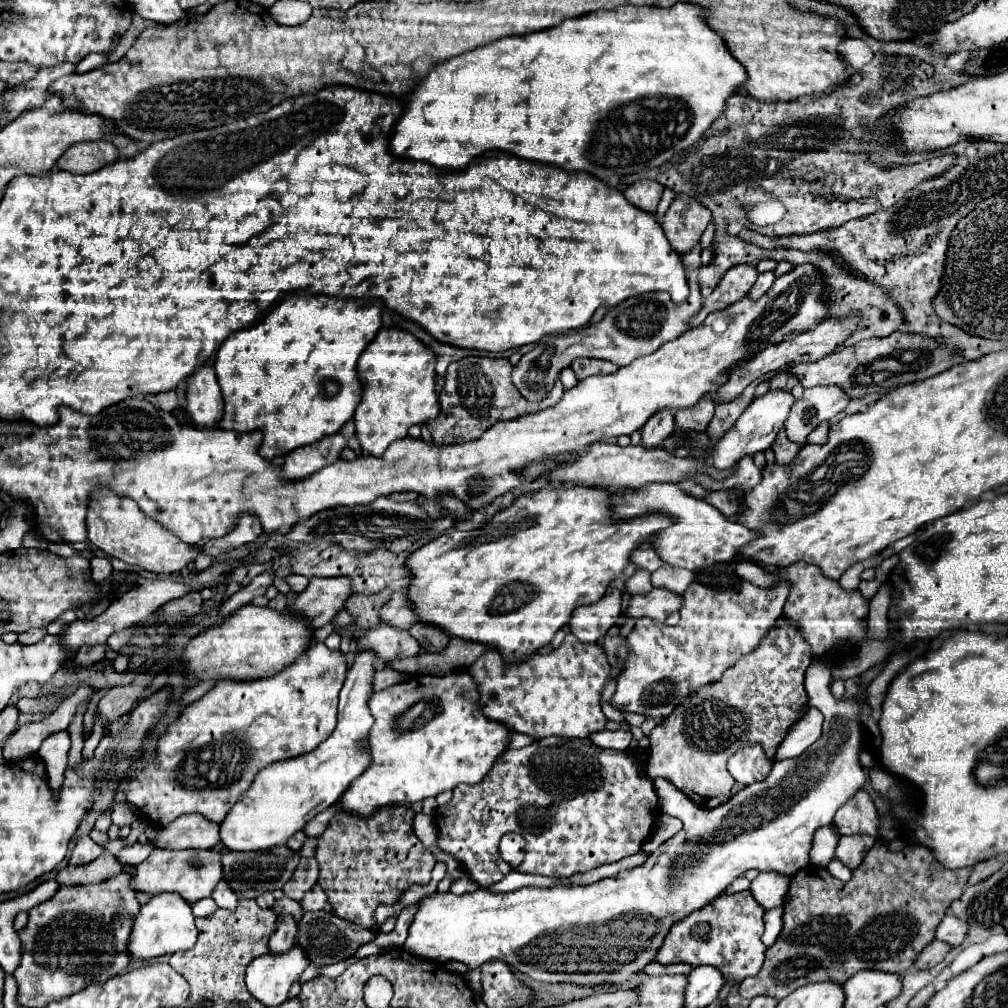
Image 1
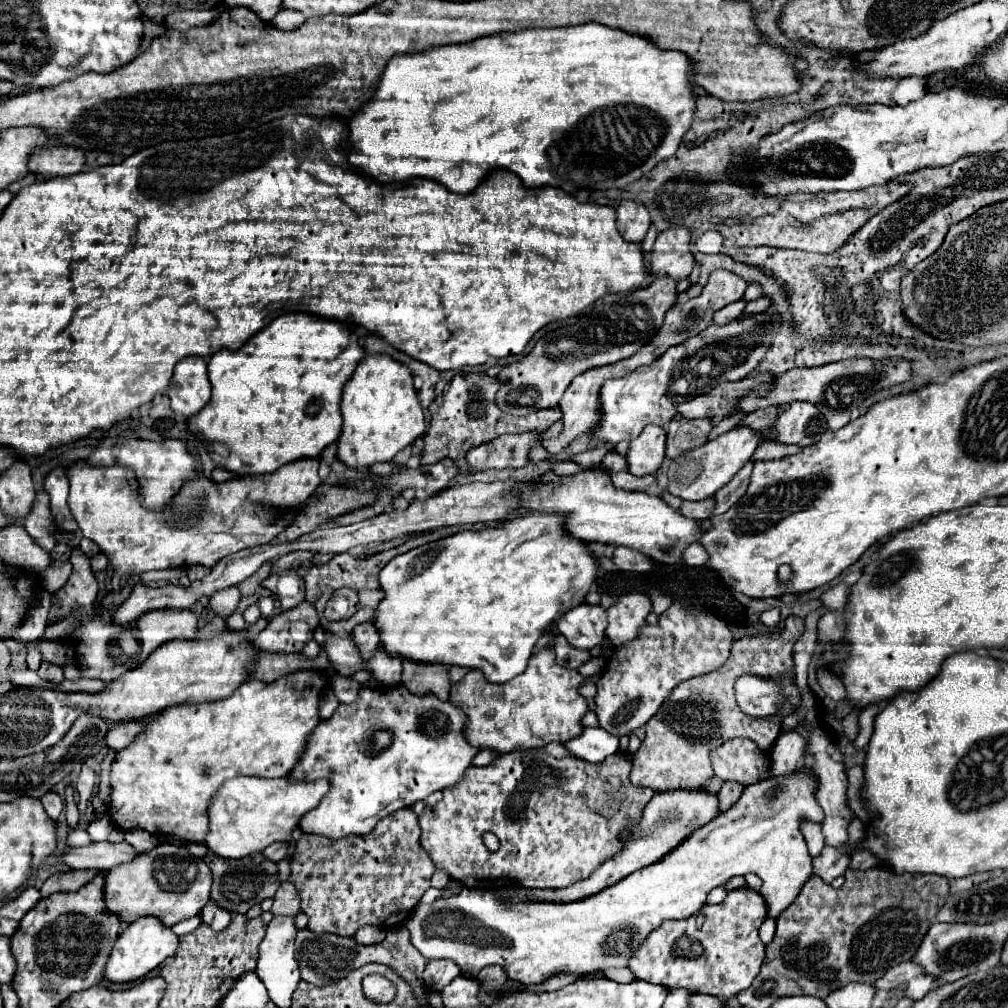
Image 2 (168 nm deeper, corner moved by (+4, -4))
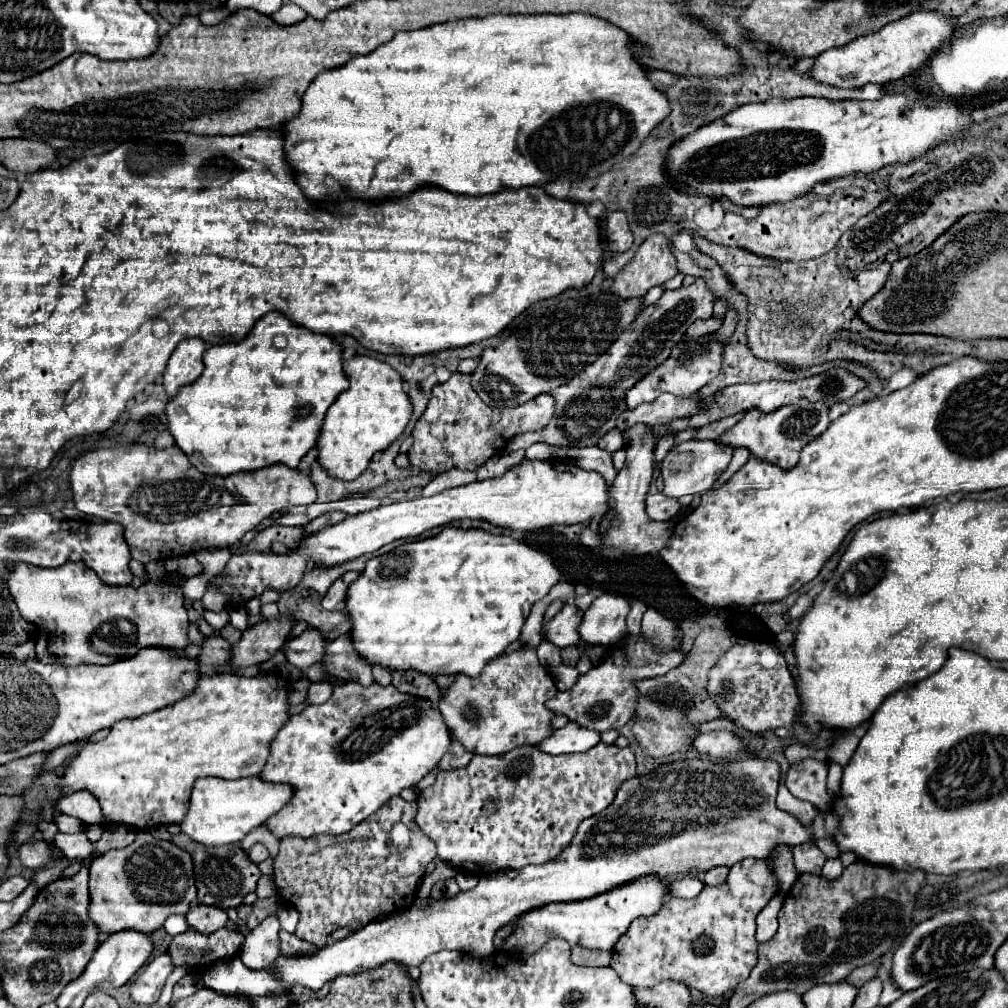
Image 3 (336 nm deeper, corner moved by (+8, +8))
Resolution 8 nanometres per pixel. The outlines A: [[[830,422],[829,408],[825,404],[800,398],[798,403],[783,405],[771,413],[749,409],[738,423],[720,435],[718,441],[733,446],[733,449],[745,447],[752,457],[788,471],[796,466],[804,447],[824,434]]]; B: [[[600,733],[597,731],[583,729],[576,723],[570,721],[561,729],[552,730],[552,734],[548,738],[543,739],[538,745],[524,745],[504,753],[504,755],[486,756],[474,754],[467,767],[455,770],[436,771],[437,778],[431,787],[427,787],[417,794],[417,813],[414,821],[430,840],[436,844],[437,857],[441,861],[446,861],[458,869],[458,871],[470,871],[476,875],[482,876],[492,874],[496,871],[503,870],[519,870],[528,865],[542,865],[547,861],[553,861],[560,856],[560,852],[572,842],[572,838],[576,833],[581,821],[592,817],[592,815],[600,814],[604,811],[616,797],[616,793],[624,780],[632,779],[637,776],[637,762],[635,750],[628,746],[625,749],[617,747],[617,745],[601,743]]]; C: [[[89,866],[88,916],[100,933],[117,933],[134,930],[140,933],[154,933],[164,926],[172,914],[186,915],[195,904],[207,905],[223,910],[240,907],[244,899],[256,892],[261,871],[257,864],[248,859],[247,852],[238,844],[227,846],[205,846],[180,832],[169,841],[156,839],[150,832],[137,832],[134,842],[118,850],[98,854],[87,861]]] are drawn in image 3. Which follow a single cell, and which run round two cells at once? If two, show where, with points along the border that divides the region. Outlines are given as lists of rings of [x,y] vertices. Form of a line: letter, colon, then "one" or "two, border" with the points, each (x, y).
A: one
B: two, border (600, 743), (598, 742), (582, 752), (561, 754), (549, 754), (534, 745)
C: two, border (169, 842), (174, 843), (191, 856), (197, 903)

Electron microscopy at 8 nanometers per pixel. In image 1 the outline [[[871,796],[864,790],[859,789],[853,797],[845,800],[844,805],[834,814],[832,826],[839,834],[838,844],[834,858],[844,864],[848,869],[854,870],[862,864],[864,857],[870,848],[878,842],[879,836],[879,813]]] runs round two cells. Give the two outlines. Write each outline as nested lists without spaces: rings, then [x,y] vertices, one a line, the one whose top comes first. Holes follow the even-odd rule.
[[[859,789],[836,811],[831,825],[839,836],[866,834],[878,838],[879,813],[870,797],[864,789]]]
[[[866,834],[839,836],[833,859],[854,870],[862,864],[864,857],[876,842],[878,838]]]

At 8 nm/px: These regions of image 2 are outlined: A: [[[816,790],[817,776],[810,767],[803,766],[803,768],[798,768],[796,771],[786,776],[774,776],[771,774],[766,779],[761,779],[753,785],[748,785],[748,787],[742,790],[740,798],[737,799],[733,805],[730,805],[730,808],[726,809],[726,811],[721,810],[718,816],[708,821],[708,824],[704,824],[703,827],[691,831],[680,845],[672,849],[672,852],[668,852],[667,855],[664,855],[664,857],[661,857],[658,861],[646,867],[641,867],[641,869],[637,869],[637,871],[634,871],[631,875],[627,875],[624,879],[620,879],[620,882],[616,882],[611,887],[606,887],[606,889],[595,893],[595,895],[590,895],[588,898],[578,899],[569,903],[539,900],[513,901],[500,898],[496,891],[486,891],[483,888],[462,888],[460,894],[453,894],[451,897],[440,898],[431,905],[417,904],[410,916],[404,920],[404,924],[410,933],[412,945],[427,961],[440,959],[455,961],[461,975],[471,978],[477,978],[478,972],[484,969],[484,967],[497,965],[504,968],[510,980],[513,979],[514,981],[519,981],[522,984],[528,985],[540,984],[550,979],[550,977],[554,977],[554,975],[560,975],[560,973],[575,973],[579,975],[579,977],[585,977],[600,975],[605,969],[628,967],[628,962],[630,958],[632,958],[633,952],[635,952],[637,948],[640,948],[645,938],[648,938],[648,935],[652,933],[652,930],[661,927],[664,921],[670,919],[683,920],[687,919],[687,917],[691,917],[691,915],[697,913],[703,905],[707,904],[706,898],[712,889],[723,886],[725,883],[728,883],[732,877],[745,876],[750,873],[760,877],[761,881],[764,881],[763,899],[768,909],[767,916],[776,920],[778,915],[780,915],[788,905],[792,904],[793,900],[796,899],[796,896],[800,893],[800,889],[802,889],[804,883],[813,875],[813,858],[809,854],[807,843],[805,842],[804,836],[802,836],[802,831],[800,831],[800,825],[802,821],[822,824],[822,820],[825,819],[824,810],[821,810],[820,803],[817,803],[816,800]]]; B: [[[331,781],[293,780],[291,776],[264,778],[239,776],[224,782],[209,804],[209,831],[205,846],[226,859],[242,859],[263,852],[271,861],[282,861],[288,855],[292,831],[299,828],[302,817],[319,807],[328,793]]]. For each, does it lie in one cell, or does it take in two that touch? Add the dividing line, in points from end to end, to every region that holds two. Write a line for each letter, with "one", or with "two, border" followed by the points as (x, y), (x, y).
A: one
B: two, border (289, 842), (272, 842), (263, 851)

